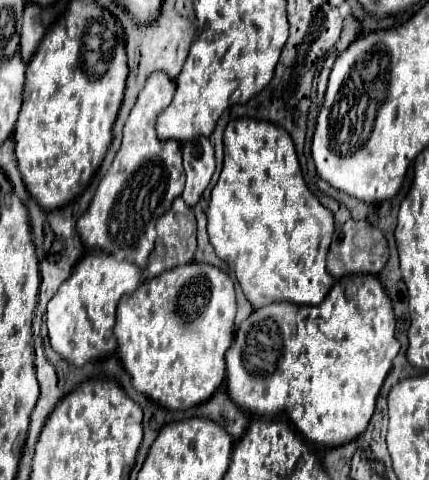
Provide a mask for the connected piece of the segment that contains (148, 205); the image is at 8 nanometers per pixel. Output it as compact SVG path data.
M154 71L144 83L136 105L124 123L120 151L102 177L90 207L76 223L76 231L88 249L98 247L104 253L110 253L116 259L132 261L138 267L148 265L148 255L154 249L156 221L182 193L186 179L180 143L160 141L154 129L158 115L170 105L174 91L176 85L166 71Z

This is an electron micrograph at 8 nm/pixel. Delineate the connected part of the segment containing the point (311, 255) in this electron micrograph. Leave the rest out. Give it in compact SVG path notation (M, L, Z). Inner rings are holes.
M243 117L230 121L226 131L224 131L224 167L222 167L222 173L220 173L216 187L212 189L212 199L208 205L208 235L210 235L210 243L214 245L214 251L218 253L218 257L222 257L234 269L236 279L238 279L246 299L252 303L252 307L258 309L258 307L268 305L272 301L290 301L296 305L318 305L326 297L330 287L334 285L334 277L326 271L326 253L328 253L332 233L334 233L334 217L306 187L294 143L292 143L290 135L286 133L286 129L282 129L274 123L268 123L268 121L252 118Z

